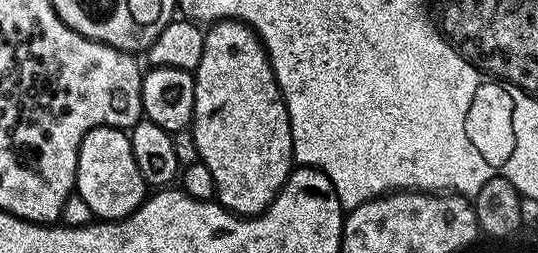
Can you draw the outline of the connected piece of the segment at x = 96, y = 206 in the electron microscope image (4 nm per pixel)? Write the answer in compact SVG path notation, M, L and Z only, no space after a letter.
M98 127L84 137L79 150L75 191L99 221L127 219L147 202L149 184L137 167L131 136L124 128Z

